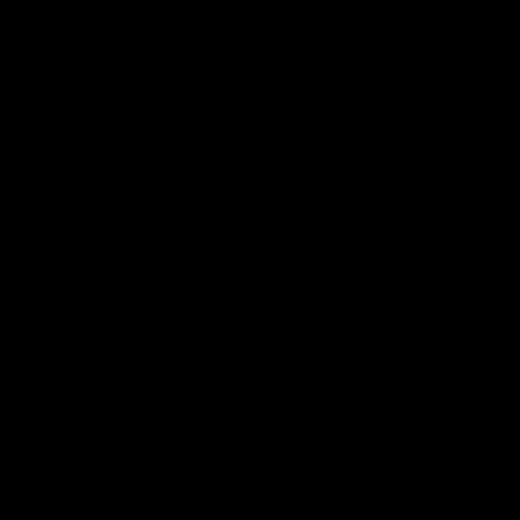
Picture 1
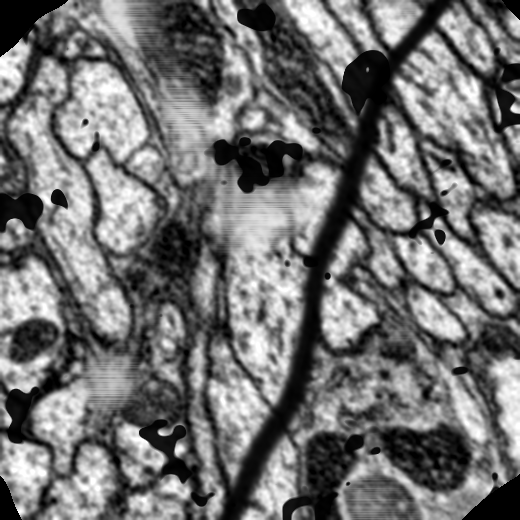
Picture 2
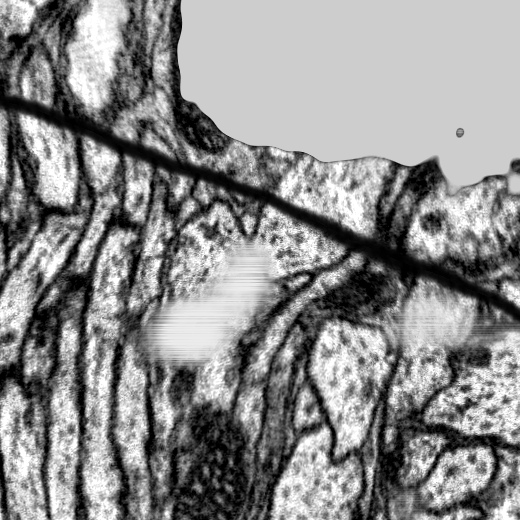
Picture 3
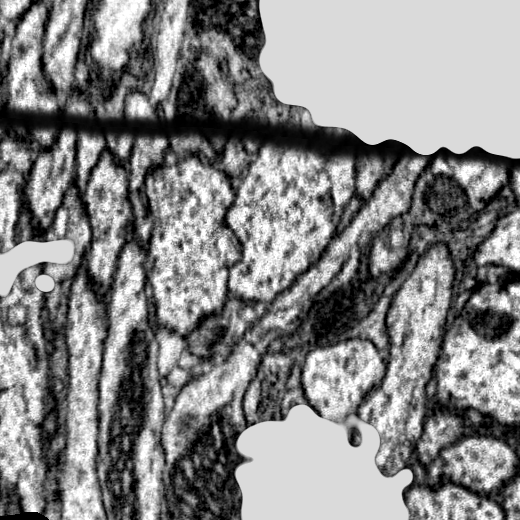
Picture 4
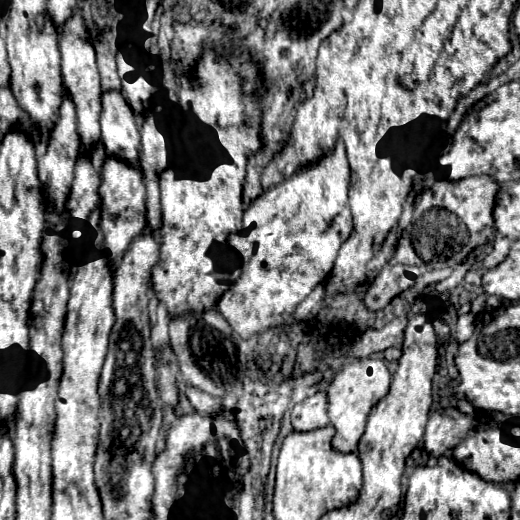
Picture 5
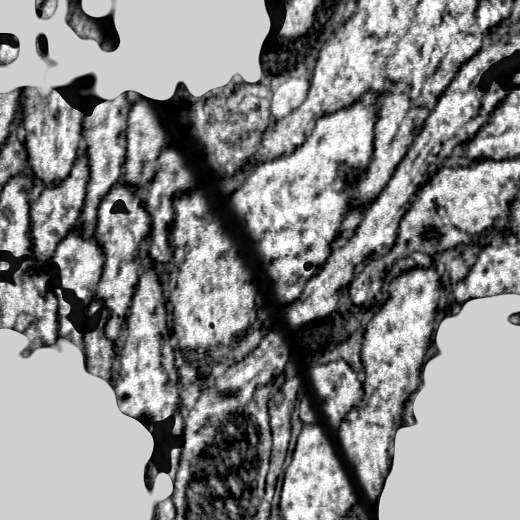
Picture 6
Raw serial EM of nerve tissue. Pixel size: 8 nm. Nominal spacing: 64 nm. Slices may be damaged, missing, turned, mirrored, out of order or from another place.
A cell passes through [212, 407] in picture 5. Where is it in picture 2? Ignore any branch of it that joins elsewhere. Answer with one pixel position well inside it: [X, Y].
[253, 119]

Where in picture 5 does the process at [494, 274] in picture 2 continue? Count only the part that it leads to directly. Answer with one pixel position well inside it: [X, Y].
[79, 71]

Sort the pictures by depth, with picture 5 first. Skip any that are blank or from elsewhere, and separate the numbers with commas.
5, 2, 4, 6, 3

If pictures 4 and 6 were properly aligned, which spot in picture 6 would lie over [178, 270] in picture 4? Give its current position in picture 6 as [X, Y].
[204, 277]

